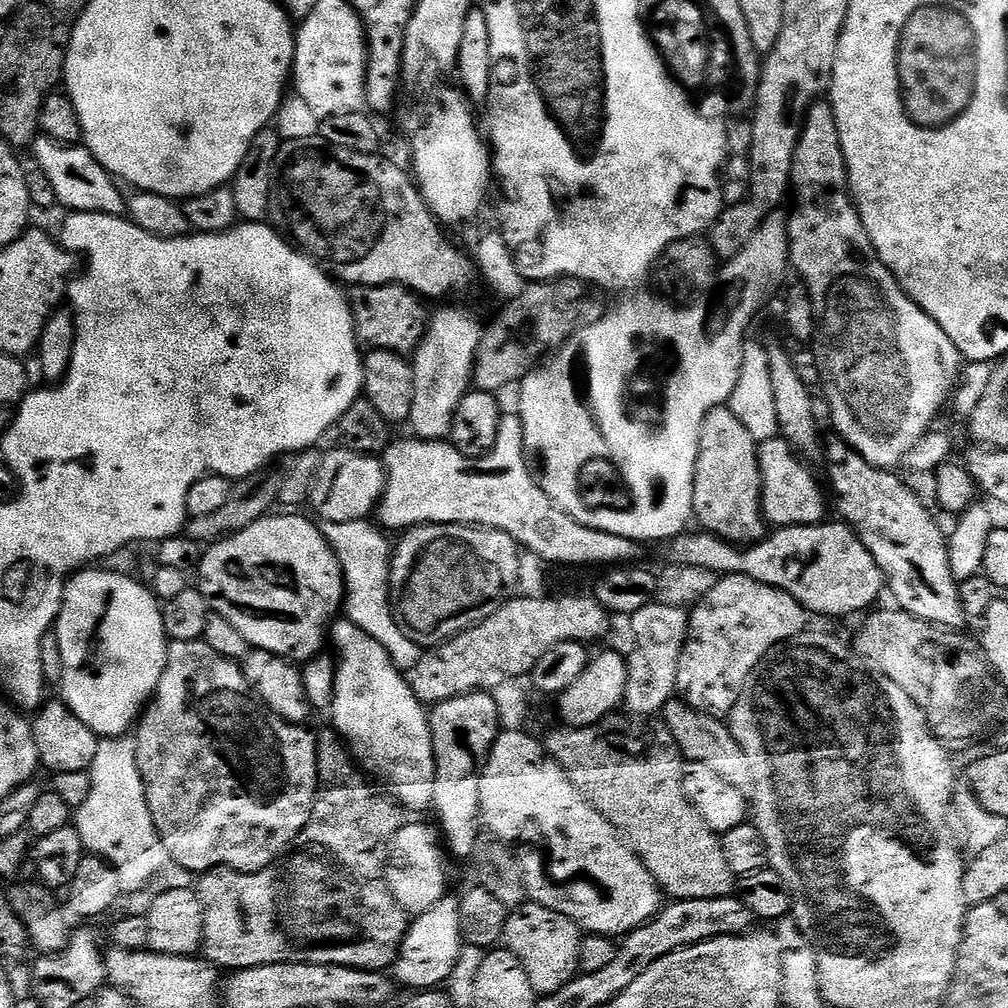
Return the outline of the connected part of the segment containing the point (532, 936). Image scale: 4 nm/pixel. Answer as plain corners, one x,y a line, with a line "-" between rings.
525,902
508,913
503,947
522,962
537,997
549,996
575,979
580,972
582,930
570,918
535,902

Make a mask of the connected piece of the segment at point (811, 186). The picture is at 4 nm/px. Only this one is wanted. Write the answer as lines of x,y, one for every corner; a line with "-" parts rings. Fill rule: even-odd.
817,102
808,109
804,117
804,129
800,132
798,150
794,154
794,166
792,167
792,187
791,195
796,196
796,209
788,216
788,258
791,267
796,268
799,279
808,287
810,298
814,302
816,311
816,339
814,341
814,351
816,361
820,367
820,383
822,393
828,399
828,412
832,415
832,424
836,427
835,435
844,440
866,462
870,462
875,468
886,468
896,470
904,463
904,459
918,446
918,442
933,427
936,415
944,408
944,403
948,404
953,399
957,389
957,383
961,378
962,357
960,352
946,338
946,330
926,314
926,310
919,308
908,296
904,288
894,278
894,274
886,265
876,258
876,253
872,251
872,243
862,226
862,218
856,209
856,203
852,201
852,193
848,191
848,171
844,165
844,155
842,154
842,142
838,138
838,122
834,118
834,110
831,103

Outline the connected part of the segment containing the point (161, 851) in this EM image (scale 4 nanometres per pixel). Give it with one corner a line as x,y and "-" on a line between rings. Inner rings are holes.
135,735
109,736
101,739
91,766
90,798
74,812
74,827
91,855
103,857
120,876
123,893
157,893
185,887
189,873
173,861
154,826
146,790
136,757

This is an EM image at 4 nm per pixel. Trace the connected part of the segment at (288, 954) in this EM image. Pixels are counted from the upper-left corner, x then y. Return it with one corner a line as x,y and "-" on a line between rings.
327,727
316,732
316,753
320,763
316,804
310,822
300,831
290,851
275,864
257,872
212,868
199,877
198,891
204,907
202,956
221,970
278,962
310,962
361,968
363,972
384,972
395,965
408,932
410,914
390,890
386,865
388,847
396,831
406,822
406,812
353,763
349,749
335,727

